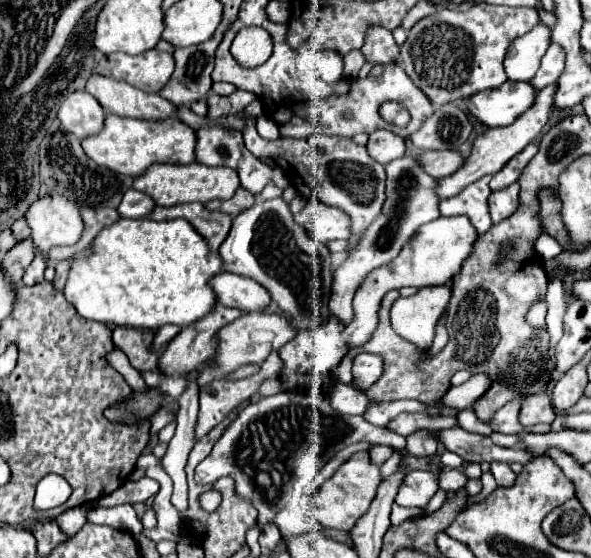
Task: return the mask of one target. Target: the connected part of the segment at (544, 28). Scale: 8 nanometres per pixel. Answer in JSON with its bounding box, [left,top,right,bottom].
[504,23,552,81]

